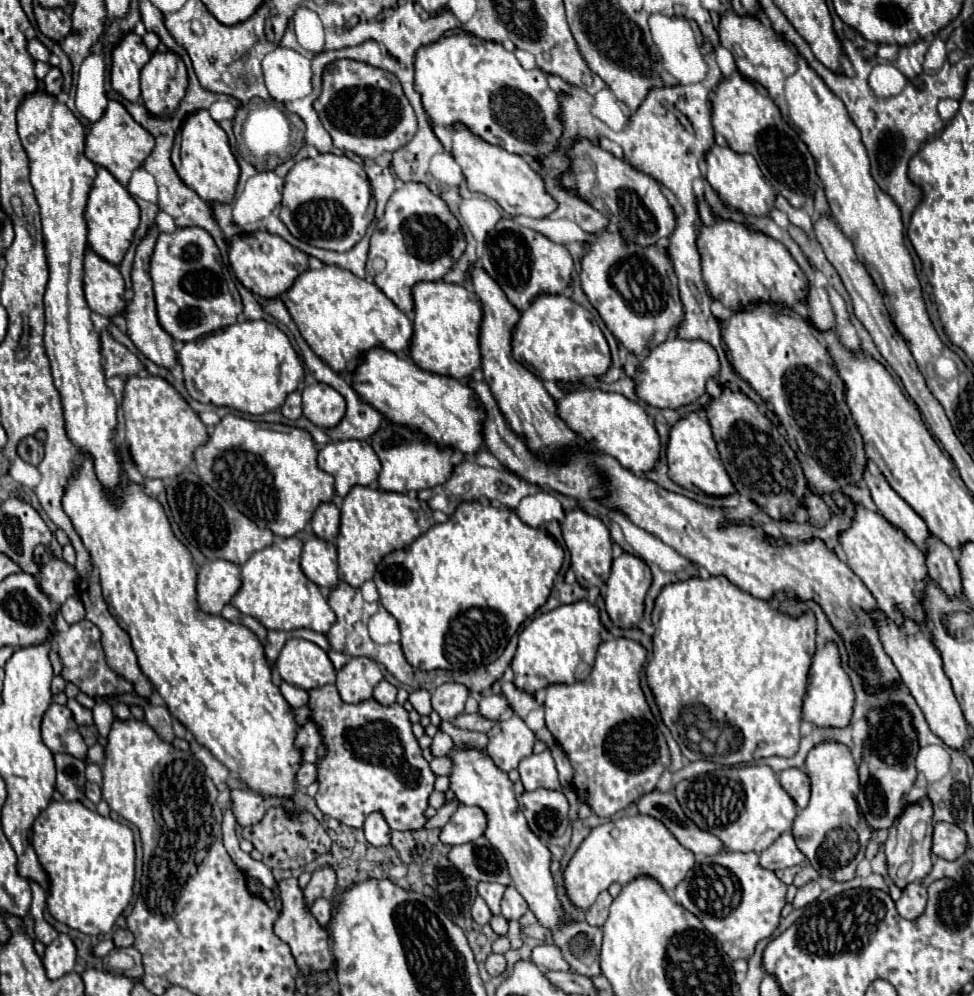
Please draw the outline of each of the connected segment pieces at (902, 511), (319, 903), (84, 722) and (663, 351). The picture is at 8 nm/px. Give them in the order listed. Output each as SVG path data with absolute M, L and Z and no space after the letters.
M864 468L864 482L868 484L872 500L878 506L878 510L886 516L886 520L890 520L894 526L904 530L906 536L922 552L926 552L928 526L924 524L924 520L920 520L920 516L916 516L916 512L912 512L912 508L908 508L908 504L904 504L904 500L900 500L900 496L896 496L896 492L892 492L892 486L886 482L886 478L882 474L872 476L868 472L868 468Z
M324 898L316 900L314 906L312 906L312 914L314 914L314 918L318 920L318 924L320 924L324 930L328 930L330 922L332 922L332 916L334 916L332 902L330 902L330 900L324 900Z
M70 698L66 706L72 710L72 714L74 714L74 718L76 718L76 722L78 722L80 726L90 726L90 724L92 724L92 712L86 710L84 706L80 706L74 698Z
M668 338L660 346L652 348L648 356L638 364L634 376L636 396L656 408L678 408L692 404L698 396L706 392L706 380L716 376L720 370L716 350L704 340L682 340Z

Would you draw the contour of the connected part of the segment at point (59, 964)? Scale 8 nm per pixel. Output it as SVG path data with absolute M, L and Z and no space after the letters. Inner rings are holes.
M58 934L58 938L50 946L46 946L42 962L50 980L56 980L72 972L76 964L76 946L72 938L68 934Z

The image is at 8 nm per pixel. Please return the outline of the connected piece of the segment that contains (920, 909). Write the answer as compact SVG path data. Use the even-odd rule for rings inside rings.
M912 882L902 890L900 900L896 900L896 910L906 920L916 920L924 914L926 908L926 888L920 882Z

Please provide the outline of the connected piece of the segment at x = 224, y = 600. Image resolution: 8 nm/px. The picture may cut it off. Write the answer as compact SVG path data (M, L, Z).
M208 560L198 570L198 606L202 612L220 614L240 588L240 568L228 560Z

